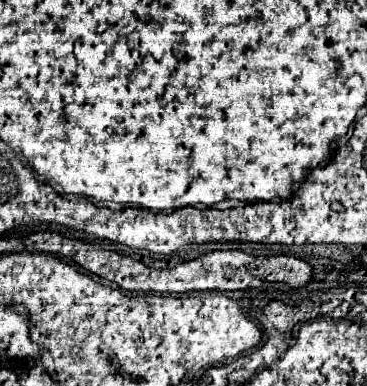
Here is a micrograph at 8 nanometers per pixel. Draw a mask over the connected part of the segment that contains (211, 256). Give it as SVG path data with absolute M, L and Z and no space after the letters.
M41 231L33 233L33 243L29 243L29 251L35 253L53 253L67 257L81 265L83 269L115 281L121 289L127 291L155 291L155 293L189 293L189 291L239 291L239 289L253 289L261 283L285 283L289 287L303 287L313 279L313 269L303 259L289 257L289 255L273 255L273 257L251 257L243 251L211 251L207 255L201 255L193 261L179 263L173 269L149 269L139 261L133 261L131 257L99 249L95 245L67 239L53 231Z

